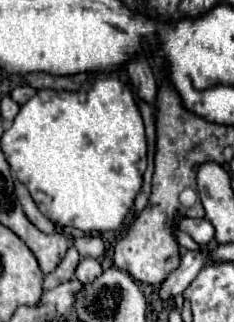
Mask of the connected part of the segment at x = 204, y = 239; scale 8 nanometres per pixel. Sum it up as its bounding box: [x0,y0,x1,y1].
[178,218,214,246]

